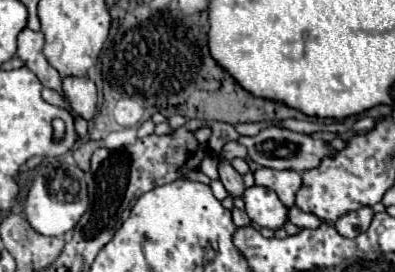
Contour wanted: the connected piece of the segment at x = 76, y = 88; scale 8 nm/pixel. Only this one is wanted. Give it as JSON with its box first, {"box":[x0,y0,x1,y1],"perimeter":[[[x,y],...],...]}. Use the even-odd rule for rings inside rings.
{"box":[62,78,96,120],"perimeter":[[[64,78],[62,92],[72,112],[80,118],[90,120],[96,112],[96,86],[88,78]]]}

